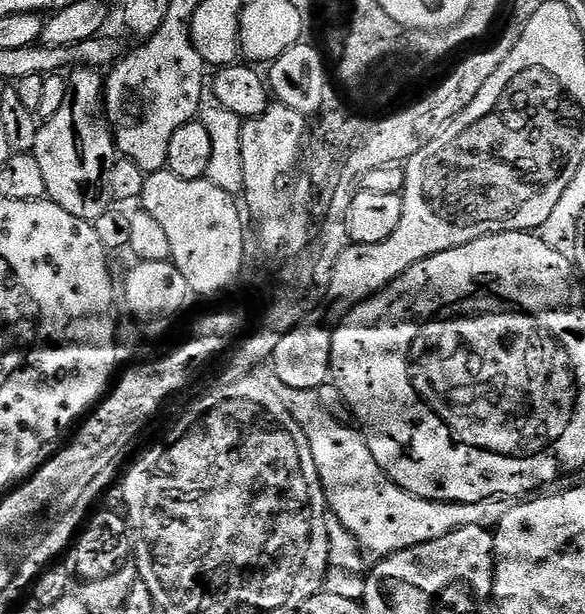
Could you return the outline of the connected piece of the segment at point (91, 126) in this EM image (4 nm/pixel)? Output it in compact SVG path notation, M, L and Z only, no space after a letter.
M77 65L67 75L67 97L63 97L63 105L59 105L59 113L44 120L39 129L39 137L35 137L35 145L31 154L41 166L43 177L47 181L46 196L58 203L67 213L75 213L80 219L98 219L115 200L111 193L111 169L117 164L119 152L117 140L113 137L113 129L109 125L109 117L105 113L105 79L96 67Z

